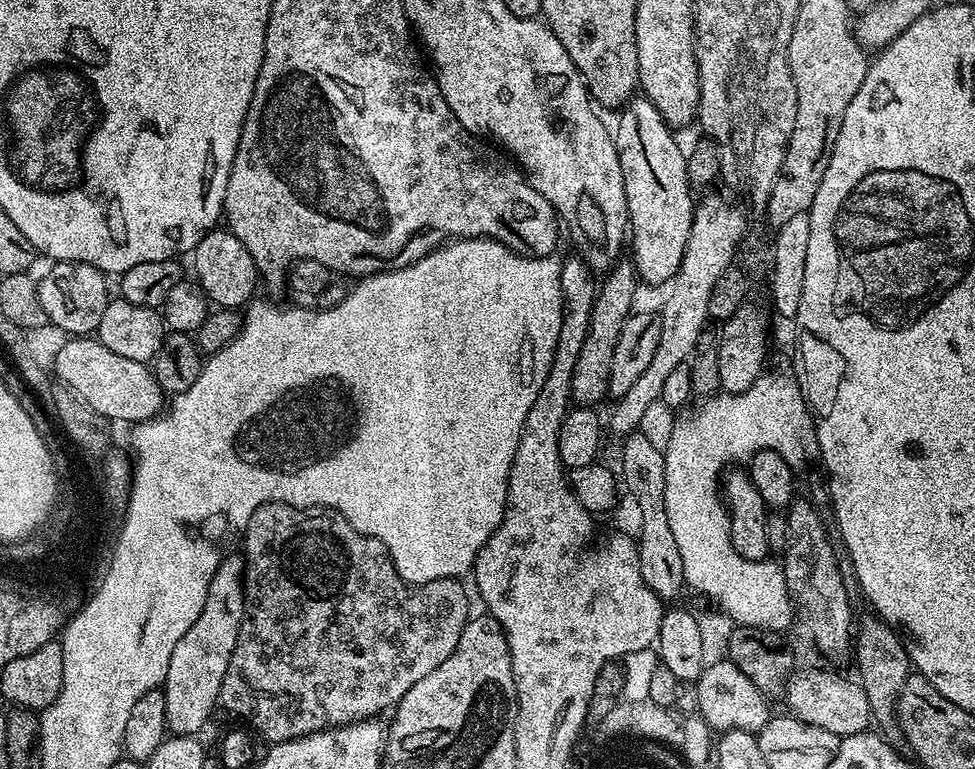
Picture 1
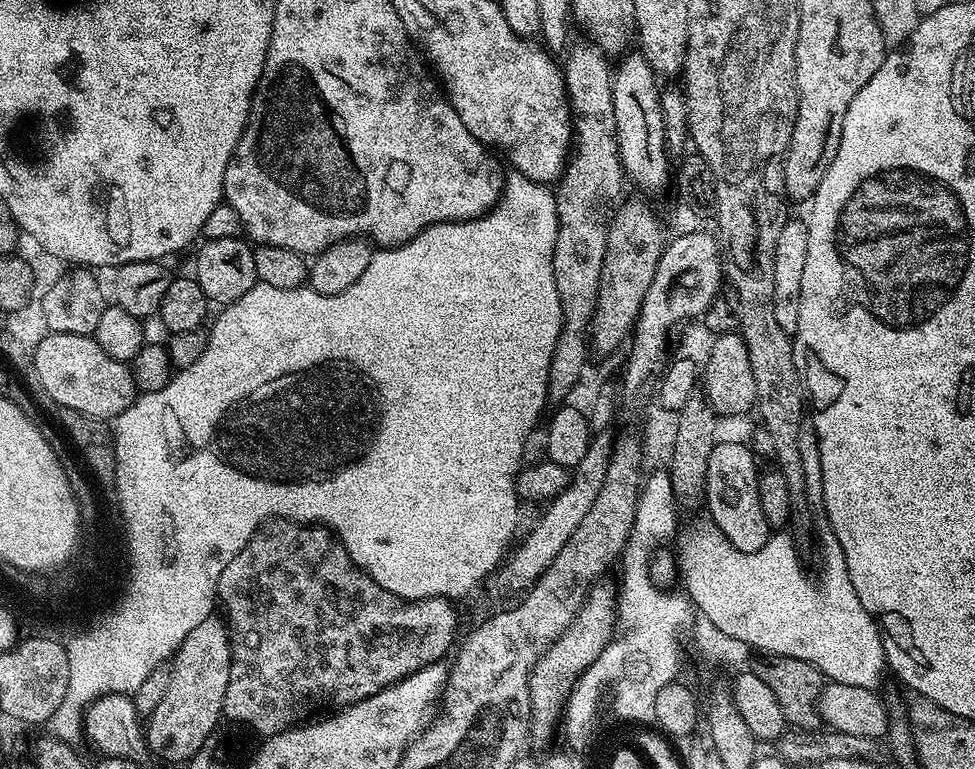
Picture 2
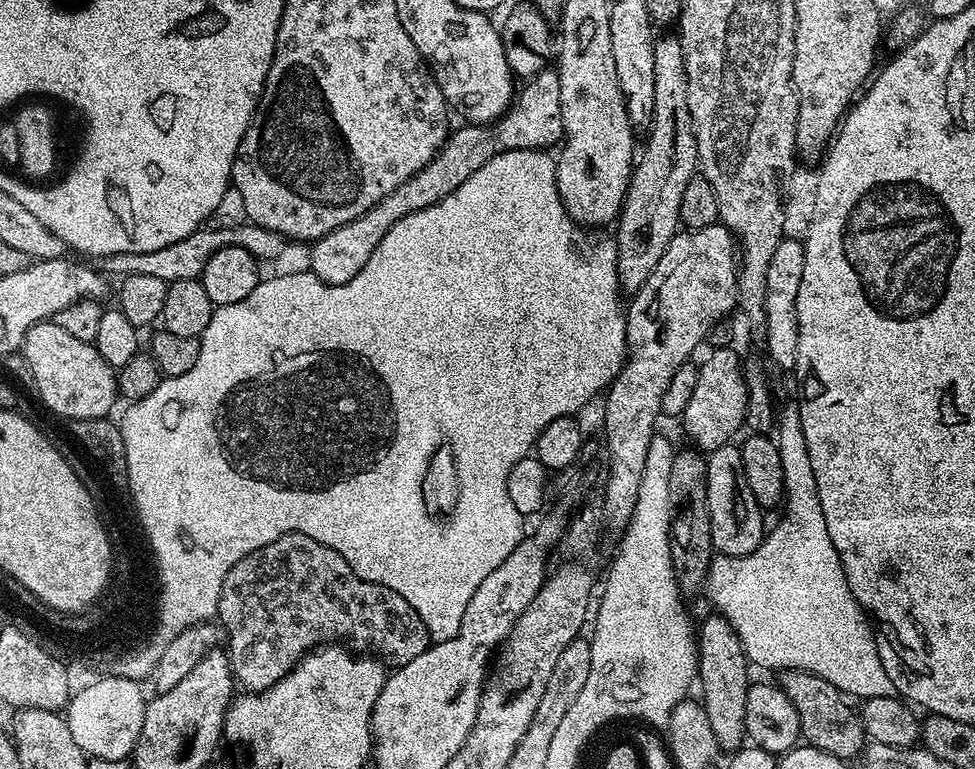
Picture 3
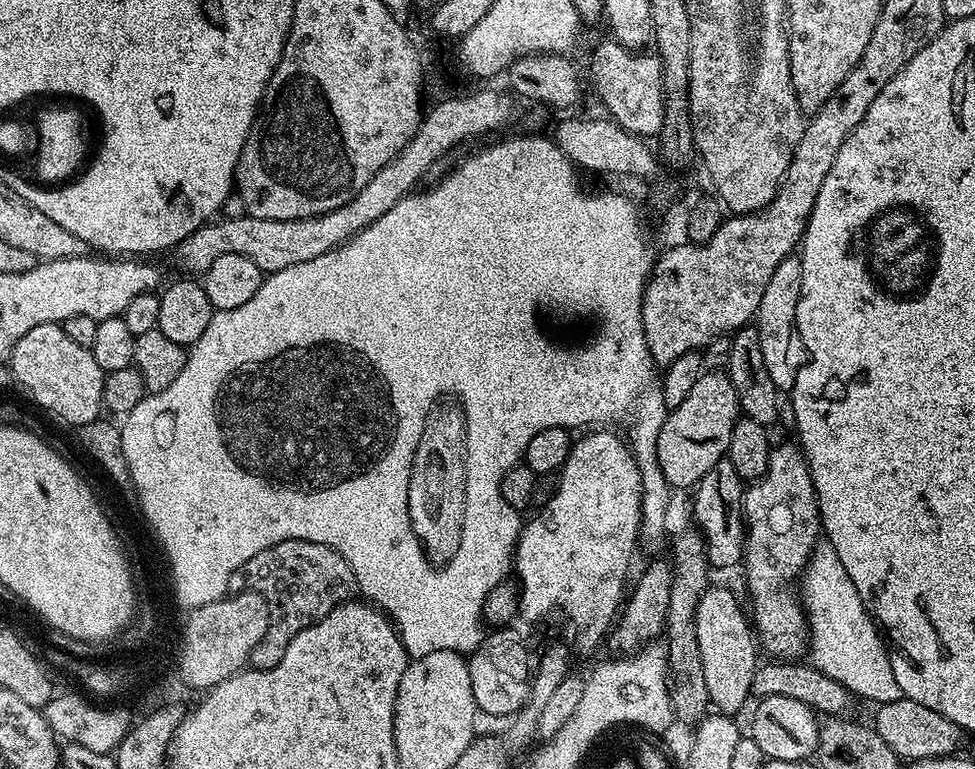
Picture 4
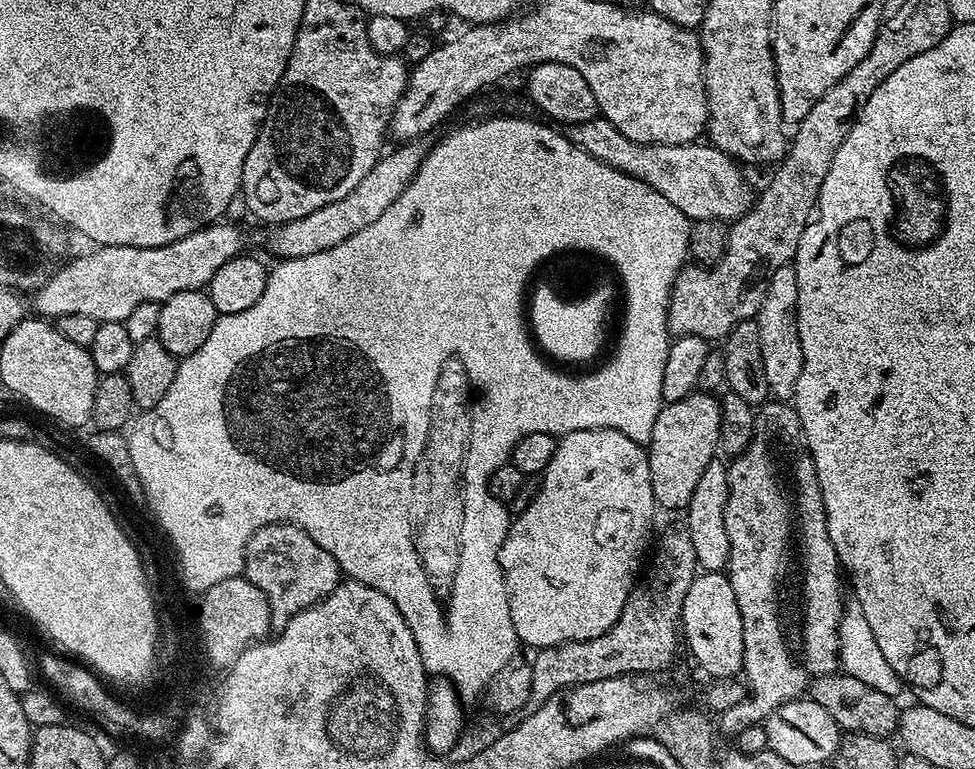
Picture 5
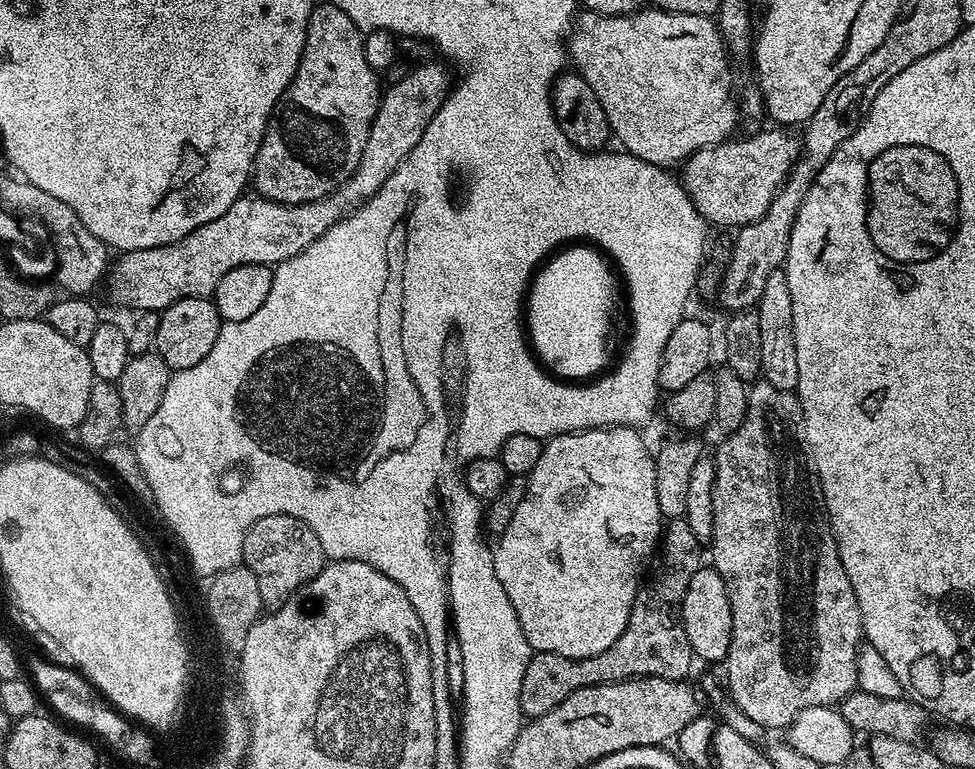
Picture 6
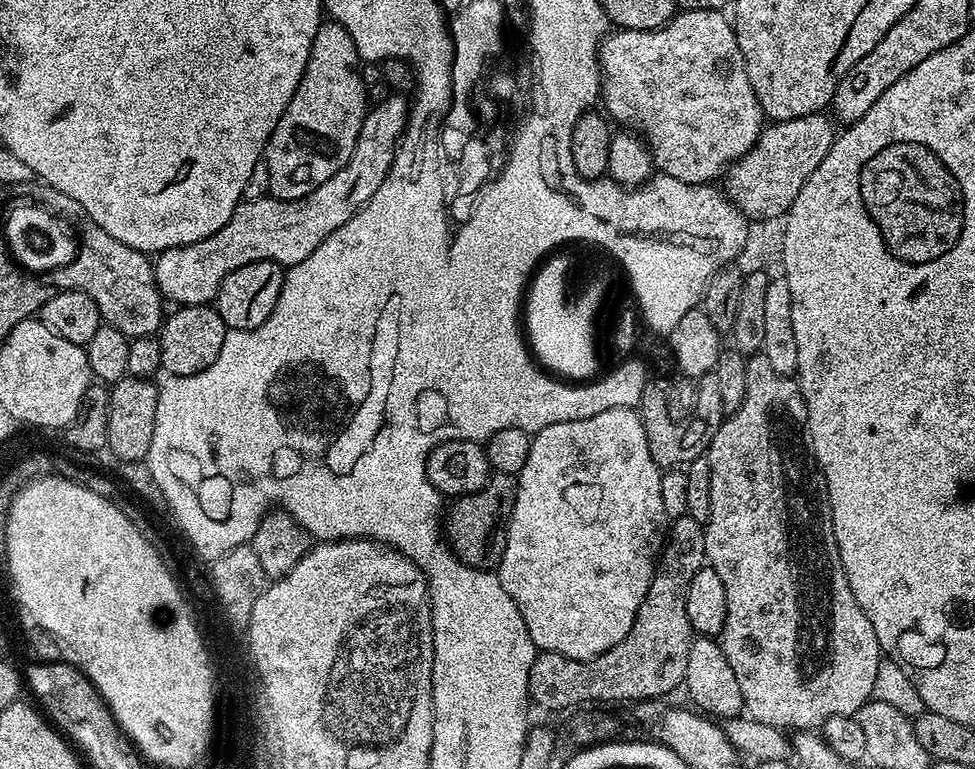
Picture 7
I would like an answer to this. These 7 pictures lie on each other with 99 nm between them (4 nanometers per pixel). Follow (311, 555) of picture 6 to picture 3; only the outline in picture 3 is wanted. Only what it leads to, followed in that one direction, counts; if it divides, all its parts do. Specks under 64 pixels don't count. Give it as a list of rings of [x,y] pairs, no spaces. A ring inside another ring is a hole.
[[[297,532],[282,534],[274,542],[246,554],[242,562],[230,569],[222,582],[216,616],[219,627],[232,635],[226,655],[232,663],[235,683],[248,692],[265,692],[307,653],[329,642],[343,641],[343,636],[353,649],[371,650],[388,666],[410,662],[430,646],[422,618],[418,618],[414,606],[410,606],[406,598],[394,594],[394,590],[386,586],[358,578],[338,550],[330,550],[330,546],[322,546],[322,542],[314,542],[314,538]]]

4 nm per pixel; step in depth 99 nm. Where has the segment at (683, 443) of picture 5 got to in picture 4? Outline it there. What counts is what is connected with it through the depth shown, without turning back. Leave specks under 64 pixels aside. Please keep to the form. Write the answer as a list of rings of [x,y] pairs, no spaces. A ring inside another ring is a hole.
[[[708,370],[694,382],[682,406],[671,409],[658,437],[658,465],[672,490],[692,490],[720,460],[730,446],[730,434],[741,410],[727,371]]]

